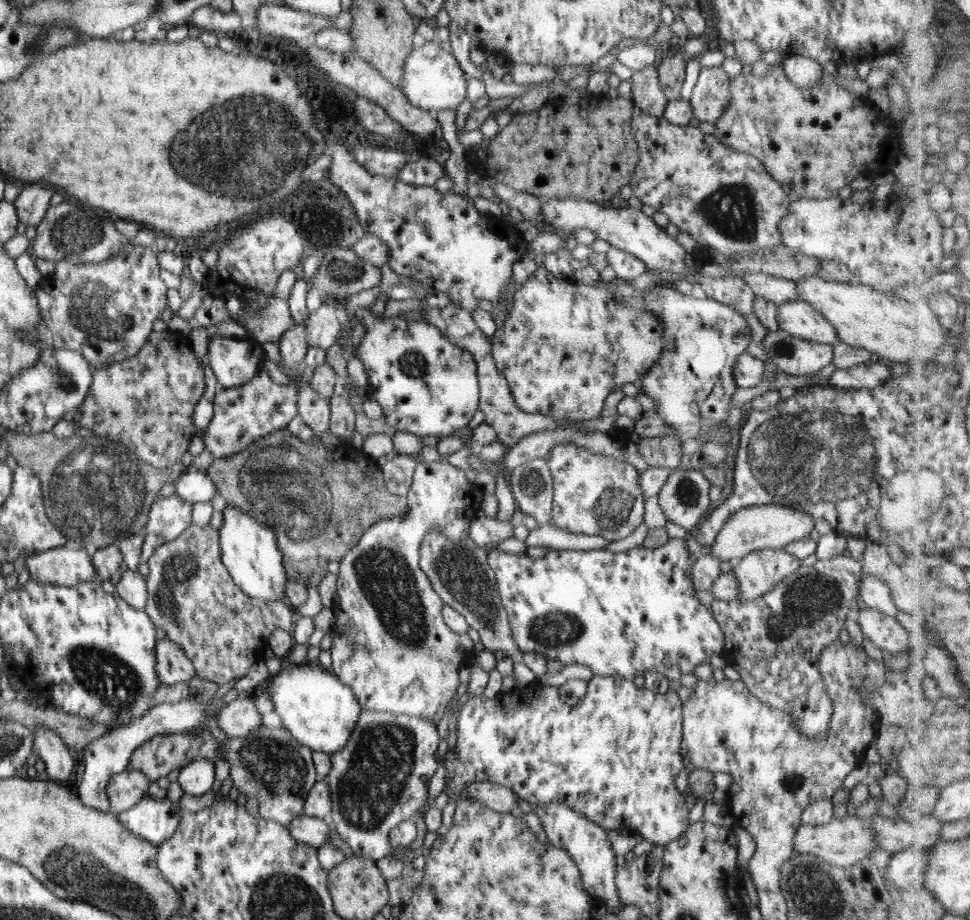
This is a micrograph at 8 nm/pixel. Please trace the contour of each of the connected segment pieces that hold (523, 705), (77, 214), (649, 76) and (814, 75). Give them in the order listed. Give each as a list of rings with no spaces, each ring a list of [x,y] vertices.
[[[593,675],[587,682],[587,689],[584,696],[575,703],[568,699],[560,698],[558,687],[544,684],[537,677],[523,688],[515,687],[509,693],[500,692],[494,698],[487,698],[483,694],[467,700],[459,711],[460,717],[457,723],[456,746],[453,751],[448,751],[443,758],[443,765],[447,774],[452,772],[451,779],[447,782],[443,794],[447,795],[448,800],[457,801],[462,798],[465,788],[471,782],[491,782],[498,783],[503,787],[514,791],[518,797],[527,800],[531,804],[547,804],[552,801],[567,804],[579,814],[591,820],[594,824],[600,825],[606,830],[624,830],[630,828],[634,830],[634,835],[640,835],[644,840],[652,845],[665,845],[671,840],[682,836],[683,832],[689,827],[687,801],[682,796],[680,788],[675,783],[677,776],[681,774],[684,767],[680,745],[683,740],[683,702],[678,697],[676,691],[669,690],[665,694],[652,692],[646,687],[634,685],[631,679],[616,679],[615,677],[602,677]]]
[[[64,200],[56,206],[50,206],[36,227],[37,233],[32,240],[30,253],[35,259],[50,260],[55,264],[68,260],[71,263],[100,263],[114,257],[131,242],[114,227],[112,213],[79,201],[73,203]]]
[[[657,64],[639,71],[634,71],[630,81],[632,100],[636,108],[648,115],[663,117],[666,97],[658,83]]]
[[[790,54],[782,63],[786,76],[798,89],[808,89],[823,80],[823,66],[818,61]]]

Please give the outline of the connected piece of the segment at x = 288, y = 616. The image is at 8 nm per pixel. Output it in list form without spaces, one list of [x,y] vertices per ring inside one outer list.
[[[192,523],[180,537],[158,547],[147,562],[149,566],[145,612],[153,623],[167,632],[166,638],[183,647],[190,662],[194,663],[198,677],[224,684],[234,678],[243,677],[261,659],[269,646],[272,632],[278,629],[290,632],[297,619],[297,612],[287,602],[266,603],[246,595],[233,582],[231,574],[221,561],[218,530],[200,527]]]

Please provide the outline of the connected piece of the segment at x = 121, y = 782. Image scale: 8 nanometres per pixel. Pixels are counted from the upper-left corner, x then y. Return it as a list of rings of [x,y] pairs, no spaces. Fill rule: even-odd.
[[[124,769],[111,777],[107,784],[110,811],[116,815],[132,808],[148,795],[149,778],[142,771]]]

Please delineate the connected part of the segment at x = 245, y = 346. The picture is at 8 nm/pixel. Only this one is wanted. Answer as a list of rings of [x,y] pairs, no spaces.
[[[216,334],[209,340],[208,359],[220,388],[250,382],[264,362],[261,345],[246,338]]]

